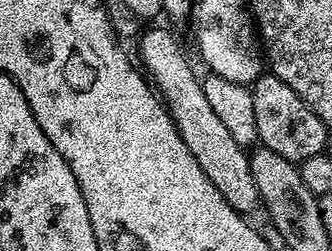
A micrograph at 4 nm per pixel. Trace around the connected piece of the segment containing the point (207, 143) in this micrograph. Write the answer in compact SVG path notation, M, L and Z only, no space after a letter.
M150 29L139 39L138 53L142 56L141 68L169 109L180 139L184 139L184 147L192 151L204 175L212 179L212 187L216 187L216 191L220 191L220 195L224 195L227 203L238 213L251 215L259 212L262 196L256 187L256 179L252 179L250 153L232 137L216 112L212 111L202 81L199 75L194 74L177 39L166 29Z

